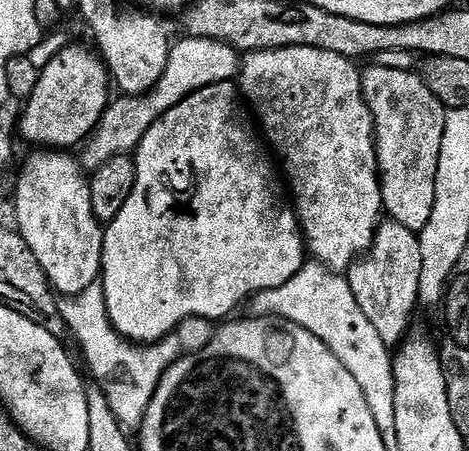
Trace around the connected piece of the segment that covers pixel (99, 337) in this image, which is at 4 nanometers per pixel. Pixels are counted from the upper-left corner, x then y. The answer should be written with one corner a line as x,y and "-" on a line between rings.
99,284
76,295
75,300
62,301
61,315
65,318
68,333
77,337
77,342
85,353
85,360
93,372
92,381
107,396
111,412
115,412
126,431
140,431
149,401
153,399
161,377
182,357
176,337
170,336
146,346
130,342
113,328
107,312
105,293

